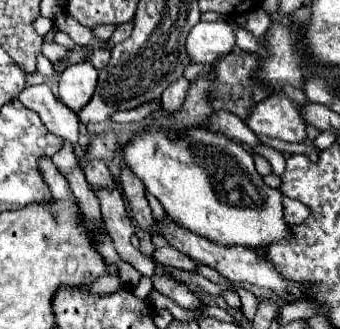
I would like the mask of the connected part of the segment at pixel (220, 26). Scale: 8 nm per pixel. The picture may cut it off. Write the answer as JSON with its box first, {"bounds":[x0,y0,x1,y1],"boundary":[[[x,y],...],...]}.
{"bounds":[187,20,235,66],"boundary":[[[225,20],[201,22],[189,32],[187,48],[193,62],[211,66],[235,48],[235,30]]]}

